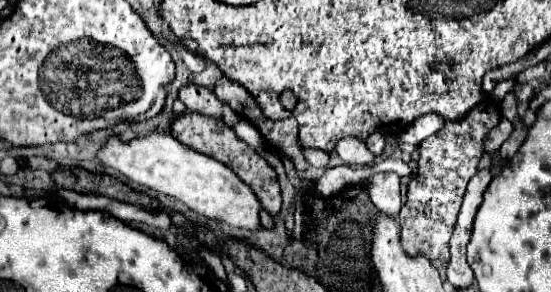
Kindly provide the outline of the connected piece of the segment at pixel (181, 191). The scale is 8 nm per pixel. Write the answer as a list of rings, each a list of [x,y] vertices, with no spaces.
[[[113,134],[97,152],[97,160],[107,168],[125,174],[129,180],[141,186],[179,198],[191,210],[205,214],[207,218],[217,218],[227,222],[229,226],[245,230],[261,228],[261,204],[253,190],[245,182],[241,182],[237,174],[231,172],[231,168],[217,162],[215,158],[183,146],[171,134],[145,134],[129,142],[121,142],[119,136]]]

